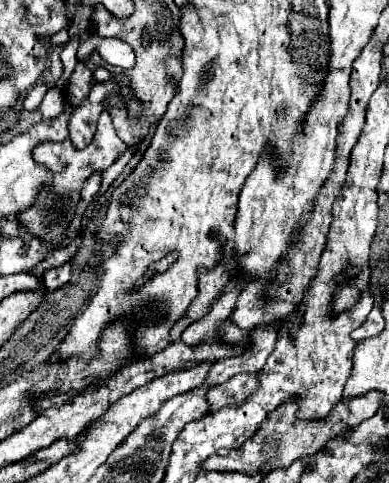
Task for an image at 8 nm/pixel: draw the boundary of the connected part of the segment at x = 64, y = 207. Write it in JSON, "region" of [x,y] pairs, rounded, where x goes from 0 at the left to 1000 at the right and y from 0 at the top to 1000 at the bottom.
{"region":[[[265,232],[257,238],[239,290],[213,311],[198,311],[183,298],[183,290],[167,290],[167,294],[105,294],[105,298],[95,298],[85,306],[85,327],[90,327],[95,340],[116,340],[116,348],[131,352],[136,377],[131,377],[131,385],[116,385],[95,402],[95,414],[85,418],[80,431],[44,439],[44,451],[69,472],[69,484],[85,489],[85,493],[95,489],[111,501],[131,501],[131,497],[157,493],[157,484],[177,472],[183,455],[193,451],[198,422],[208,418],[213,377],[234,360],[244,360],[244,356],[270,356],[321,311],[326,311],[326,302],[301,282],[301,273],[290,265],[288,244],[278,232]]]}

